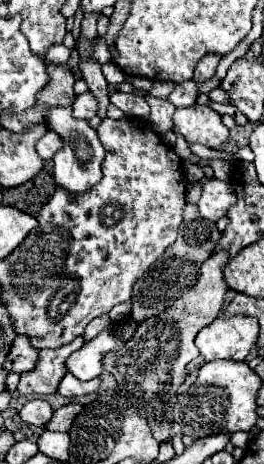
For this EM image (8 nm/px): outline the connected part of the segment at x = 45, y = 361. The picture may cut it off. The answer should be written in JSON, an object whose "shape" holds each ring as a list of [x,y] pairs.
{"shape":[[[76,338],[72,344],[56,348],[56,350],[40,350],[36,368],[20,374],[18,392],[20,394],[56,394],[60,380],[64,378],[64,362],[66,358],[80,350],[84,338]]]}

